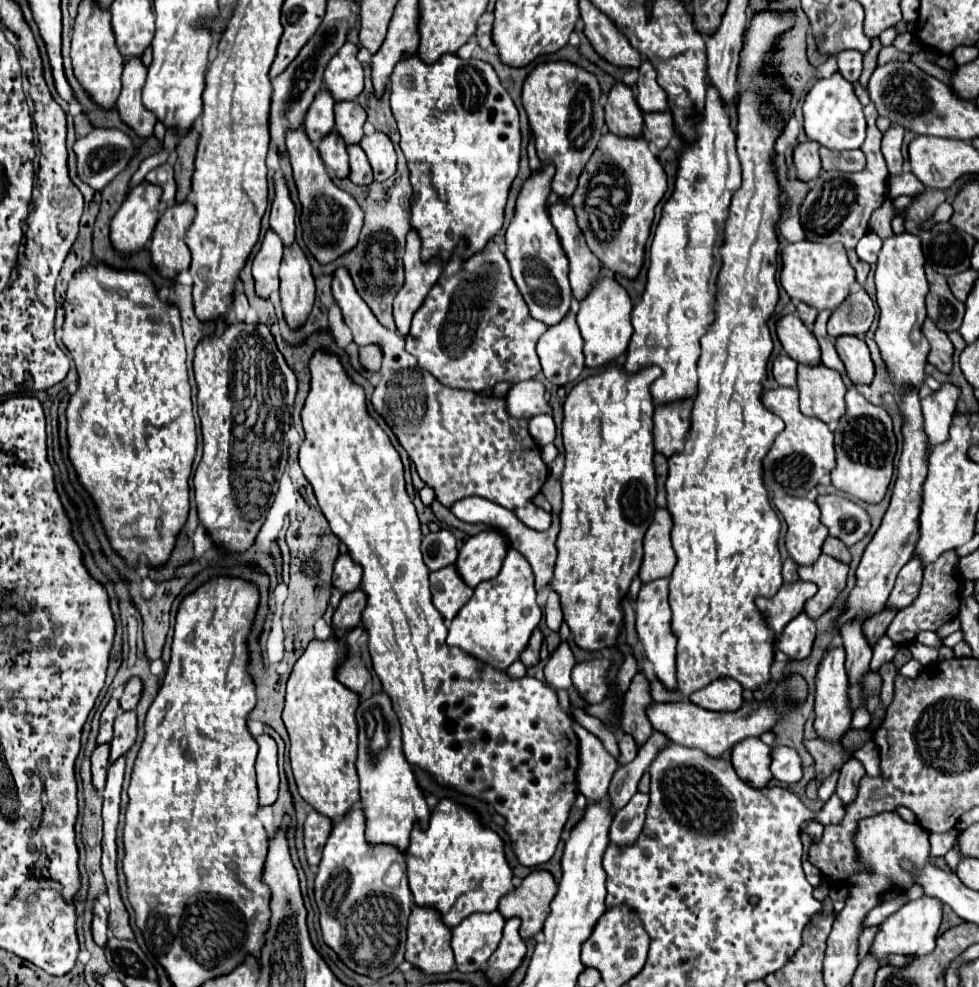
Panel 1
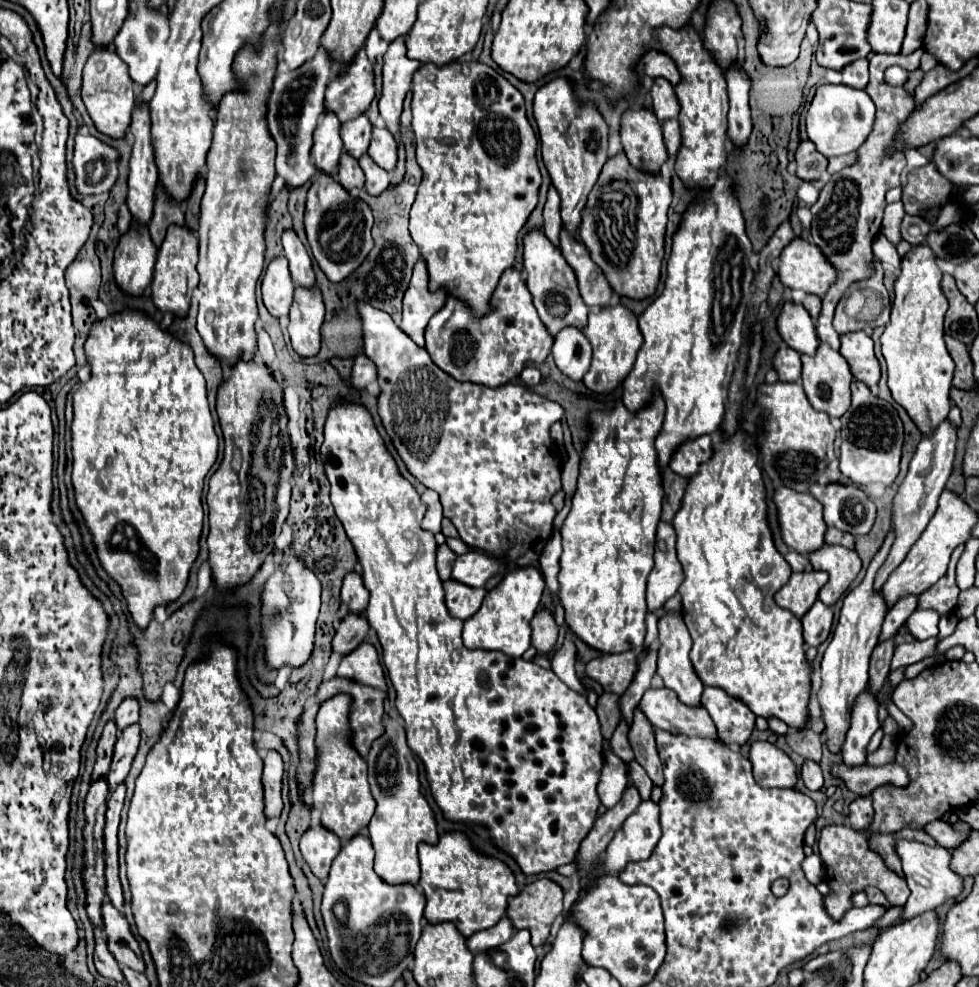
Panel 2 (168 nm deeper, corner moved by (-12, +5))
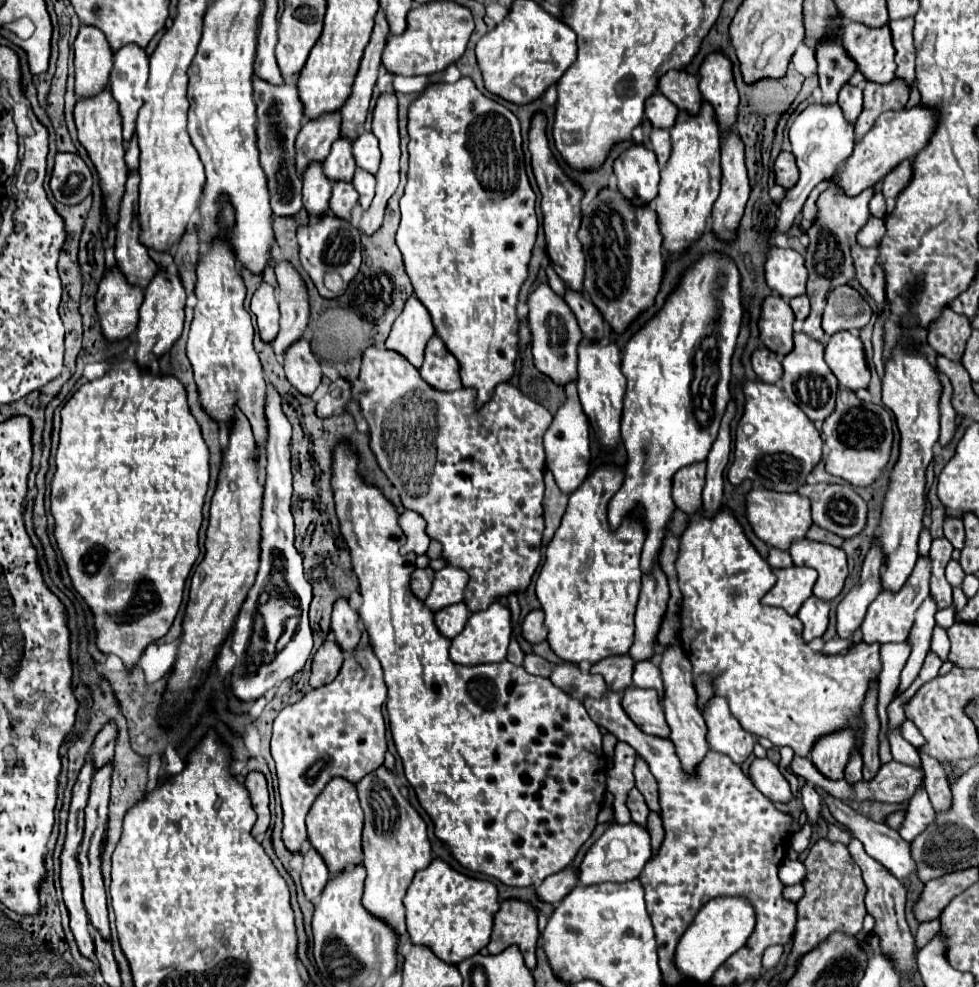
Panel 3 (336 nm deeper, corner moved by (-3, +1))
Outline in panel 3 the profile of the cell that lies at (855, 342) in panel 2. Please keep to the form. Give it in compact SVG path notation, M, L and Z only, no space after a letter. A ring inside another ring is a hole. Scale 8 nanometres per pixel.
M849 331L831 335L825 345L825 361L839 379L839 383L851 391L863 389L869 383L869 367L863 353L863 343Z

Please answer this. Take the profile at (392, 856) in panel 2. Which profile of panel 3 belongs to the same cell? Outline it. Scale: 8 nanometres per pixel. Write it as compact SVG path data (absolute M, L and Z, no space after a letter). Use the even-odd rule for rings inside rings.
M385 767L379 771L369 773L359 781L357 793L361 799L361 807L365 811L365 829L363 829L363 865L367 871L365 879L365 893L363 893L363 907L367 913L377 917L379 921L387 923L399 937L399 969L403 965L403 945L407 939L405 929L405 907L403 897L411 879L417 871L425 869L431 857L431 845L427 839L427 827L421 815L411 807L411 803L399 793L395 783L395 775Z

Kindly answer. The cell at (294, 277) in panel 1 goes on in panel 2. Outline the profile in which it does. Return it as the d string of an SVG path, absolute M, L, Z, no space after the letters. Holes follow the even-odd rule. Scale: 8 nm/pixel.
M314 285L310 287L298 287L294 289L294 301L290 307L290 323L288 323L288 333L290 333L290 341L292 347L298 355L302 357L312 357L318 353L320 349L320 327L324 323L324 301L322 301L322 293L320 289Z

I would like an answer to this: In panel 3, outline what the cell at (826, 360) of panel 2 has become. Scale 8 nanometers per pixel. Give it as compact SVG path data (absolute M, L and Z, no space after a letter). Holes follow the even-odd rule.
M795 333L793 335L793 351L787 353L783 357L783 375L781 375L781 383L779 387L783 389L783 393L797 405L803 409L803 413L811 419L827 419L833 409L835 409L835 393L837 393L837 379L831 373L829 365L823 359L823 345L815 339L811 339L805 333Z

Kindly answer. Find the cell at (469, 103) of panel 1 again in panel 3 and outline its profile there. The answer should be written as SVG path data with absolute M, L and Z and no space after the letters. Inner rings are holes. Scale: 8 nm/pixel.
M461 77L453 85L429 85L417 101L409 107L409 171L407 171L407 185L405 185L405 195L401 197L401 223L397 229L397 247L403 255L405 271L411 279L411 285L415 289L417 299L425 305L429 311L435 333L441 337L441 341L447 345L449 353L459 361L459 373L461 373L461 383L463 387L471 387L477 391L475 397L475 407L485 405L493 389L499 383L507 383L515 375L515 361L519 357L519 317L517 317L517 299L521 285L529 277L529 259L531 259L531 249L535 245L537 237L537 215L535 215L535 193L529 185L527 173L525 173L525 159L523 159L523 149L521 149L521 129L517 117L503 105L487 99L469 77Z

